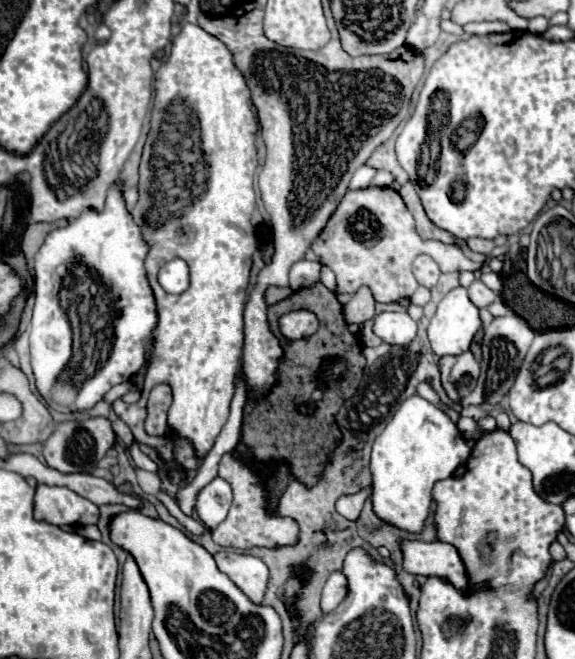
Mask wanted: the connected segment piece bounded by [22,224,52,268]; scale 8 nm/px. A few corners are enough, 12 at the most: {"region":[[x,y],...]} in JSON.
{"region":[[32,224],[22,238],[22,252],[32,268],[36,250],[52,224]]}

